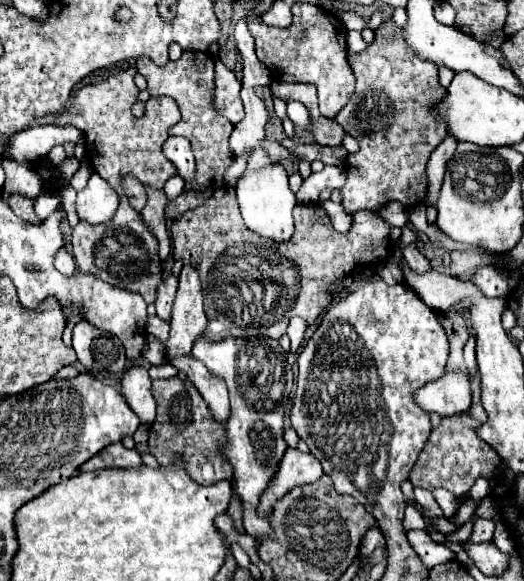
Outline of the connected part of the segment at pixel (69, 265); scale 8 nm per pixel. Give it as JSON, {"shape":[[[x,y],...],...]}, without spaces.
{"shape":[[[61,248],[61,250],[57,252],[57,256],[55,256],[55,268],[57,268],[61,274],[71,276],[71,272],[75,272],[75,270],[77,270],[75,260],[73,260],[73,254],[71,254],[71,252],[67,252],[65,248]]]}

